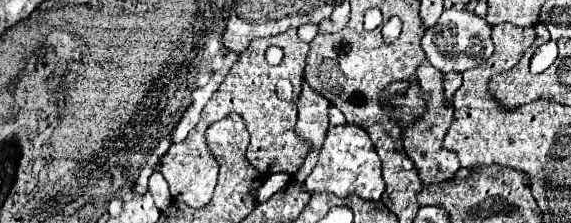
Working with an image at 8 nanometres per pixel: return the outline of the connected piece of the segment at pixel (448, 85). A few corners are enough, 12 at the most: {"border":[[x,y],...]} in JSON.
{"border":[[445,73],[445,95],[461,87],[461,73]]}

